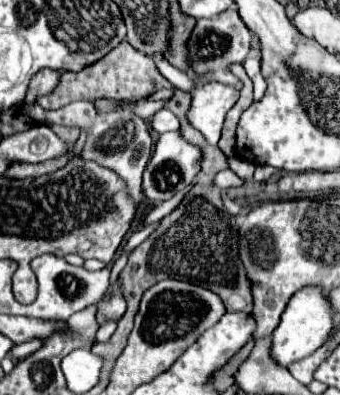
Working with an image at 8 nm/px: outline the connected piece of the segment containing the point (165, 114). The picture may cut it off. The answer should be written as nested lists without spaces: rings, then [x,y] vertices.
[[[162,108],[162,110],[158,110],[150,118],[150,128],[154,132],[158,132],[158,134],[164,134],[164,132],[170,132],[170,130],[178,130],[180,128],[180,122],[178,122],[178,118],[170,110]]]

